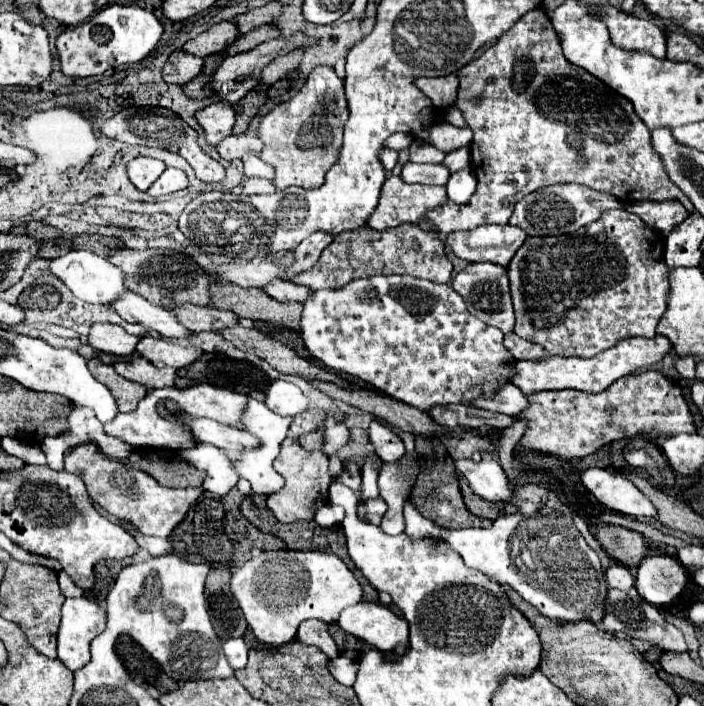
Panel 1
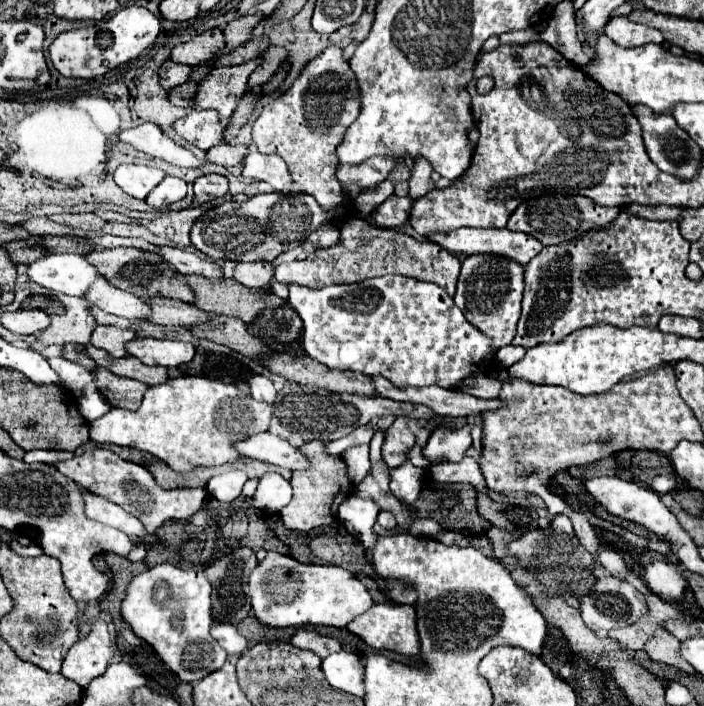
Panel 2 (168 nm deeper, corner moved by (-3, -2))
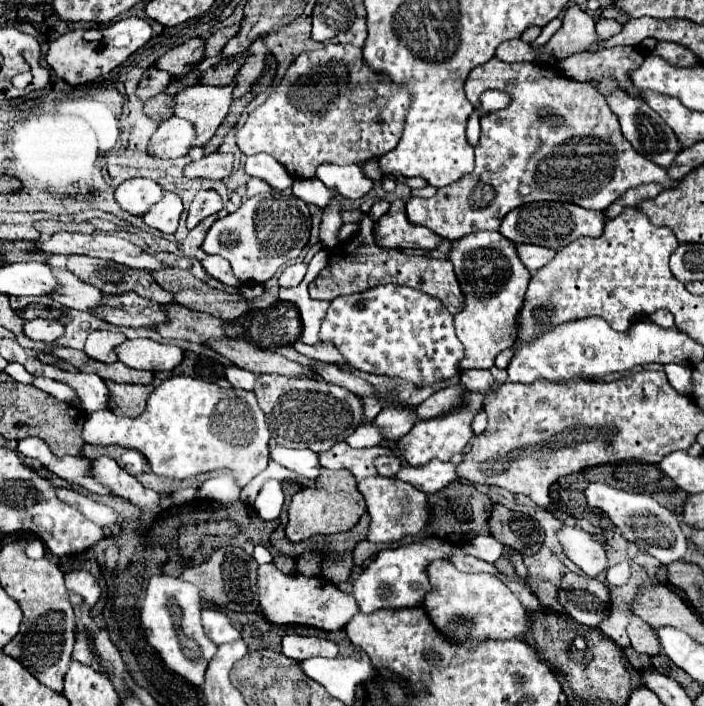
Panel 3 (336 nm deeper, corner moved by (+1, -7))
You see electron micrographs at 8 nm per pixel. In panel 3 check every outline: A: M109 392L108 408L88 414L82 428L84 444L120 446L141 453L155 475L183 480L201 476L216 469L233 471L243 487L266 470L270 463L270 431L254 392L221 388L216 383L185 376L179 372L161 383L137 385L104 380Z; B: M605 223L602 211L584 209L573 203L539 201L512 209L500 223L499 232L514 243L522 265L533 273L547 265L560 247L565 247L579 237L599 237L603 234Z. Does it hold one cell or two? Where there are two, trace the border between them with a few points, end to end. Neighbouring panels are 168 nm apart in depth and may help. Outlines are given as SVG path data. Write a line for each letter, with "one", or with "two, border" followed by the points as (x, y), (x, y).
A: two, border (155, 384), (147, 396), (144, 409), (137, 416), (127, 417), (119, 415), (107, 408)
B: two, border (514, 244), (538, 244), (546, 246), (555, 252)

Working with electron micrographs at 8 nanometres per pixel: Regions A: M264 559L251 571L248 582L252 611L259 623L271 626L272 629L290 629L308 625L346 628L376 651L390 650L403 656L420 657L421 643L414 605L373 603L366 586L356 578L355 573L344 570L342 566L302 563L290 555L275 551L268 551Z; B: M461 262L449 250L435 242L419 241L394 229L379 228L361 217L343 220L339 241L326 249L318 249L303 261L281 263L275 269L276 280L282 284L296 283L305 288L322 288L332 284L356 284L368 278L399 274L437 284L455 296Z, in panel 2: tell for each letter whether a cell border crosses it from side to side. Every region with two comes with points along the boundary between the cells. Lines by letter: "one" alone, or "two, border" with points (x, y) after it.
A: two, border (373, 605), (357, 615), (346, 627)
B: one

